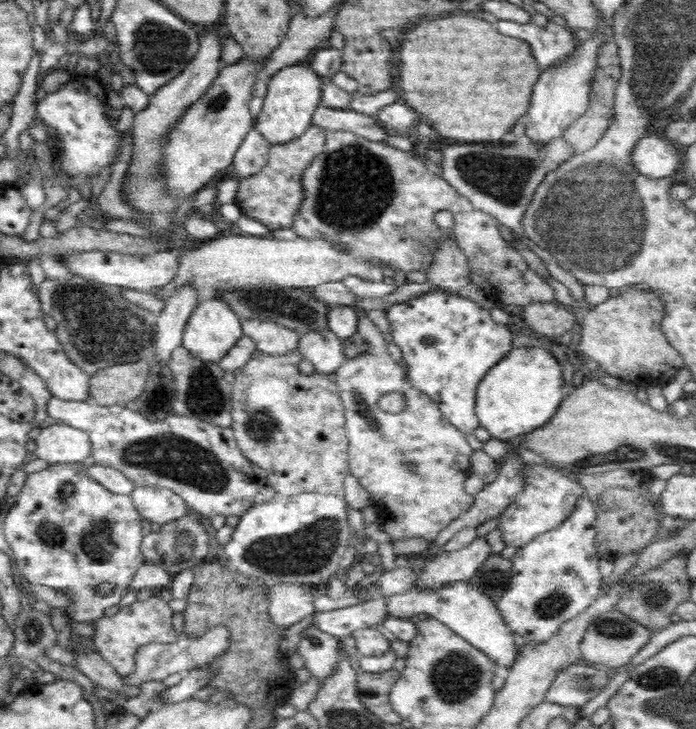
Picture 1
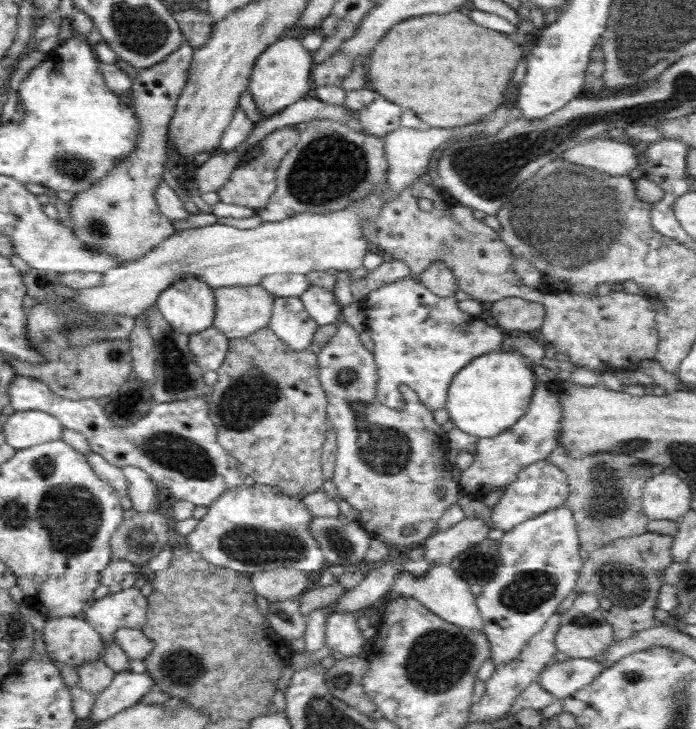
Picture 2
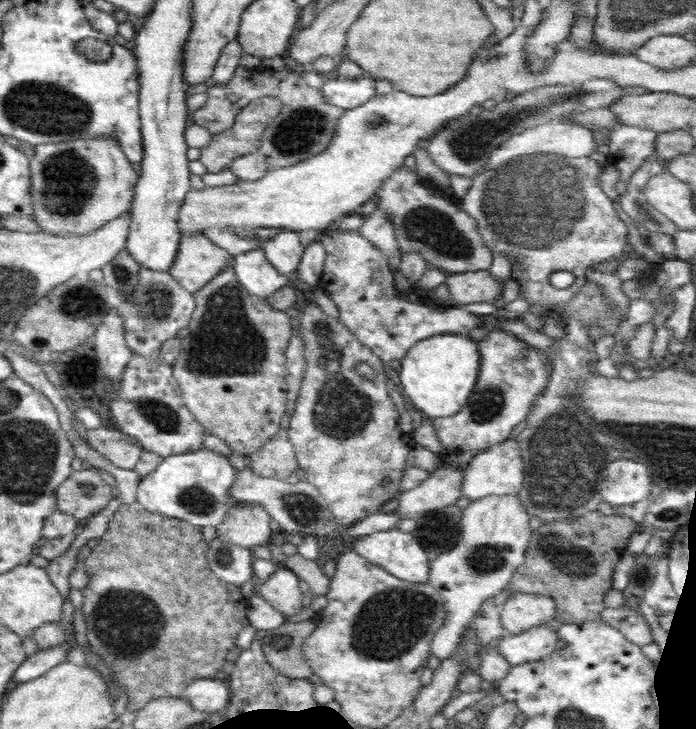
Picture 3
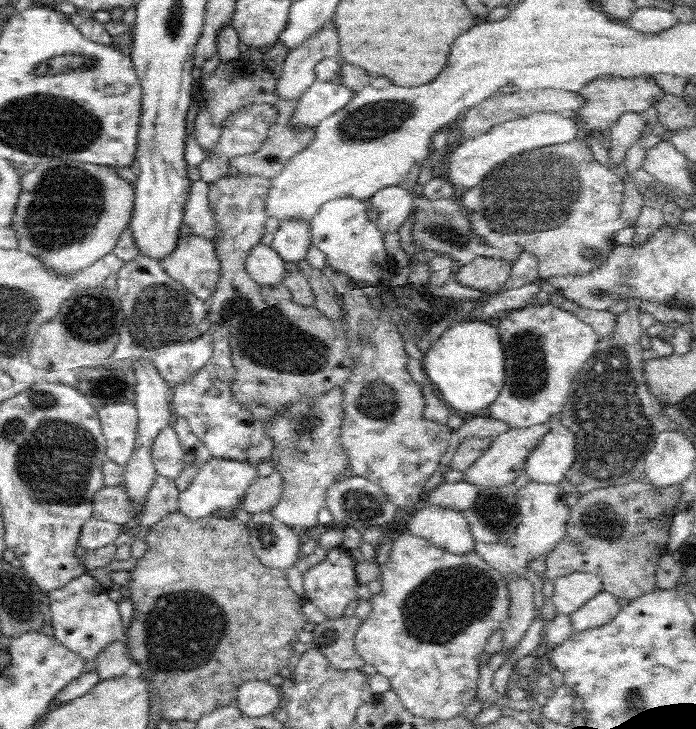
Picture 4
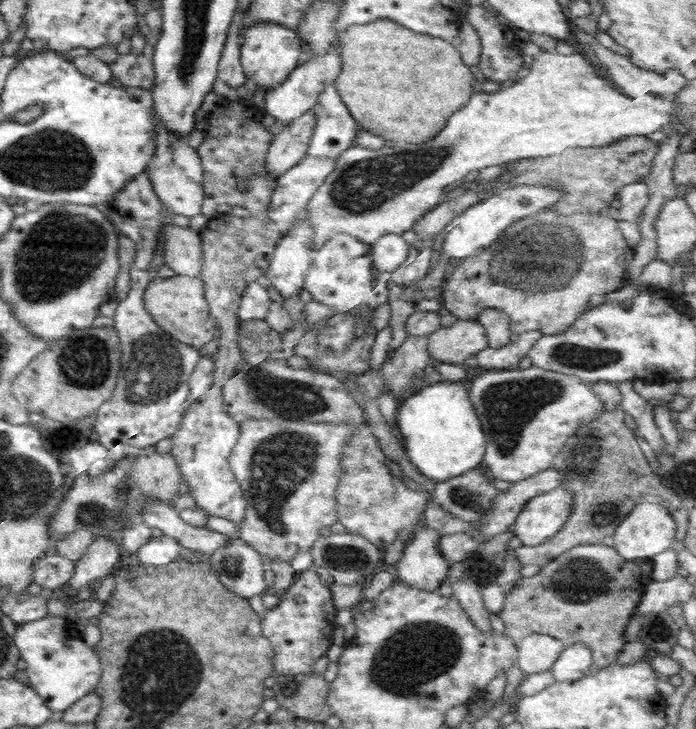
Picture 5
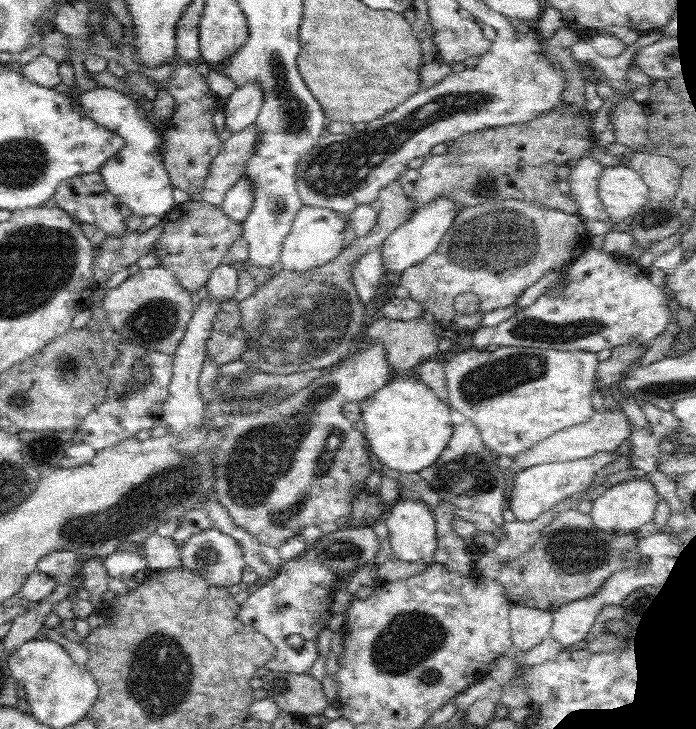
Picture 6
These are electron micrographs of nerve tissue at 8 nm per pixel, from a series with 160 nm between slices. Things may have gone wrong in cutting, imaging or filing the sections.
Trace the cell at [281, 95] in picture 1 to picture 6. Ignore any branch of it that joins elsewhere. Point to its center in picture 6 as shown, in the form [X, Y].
[223, 30]

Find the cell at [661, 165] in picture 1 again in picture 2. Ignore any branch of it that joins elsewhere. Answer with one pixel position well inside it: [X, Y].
[607, 154]

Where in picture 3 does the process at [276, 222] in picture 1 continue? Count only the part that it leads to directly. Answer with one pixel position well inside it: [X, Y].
[245, 137]

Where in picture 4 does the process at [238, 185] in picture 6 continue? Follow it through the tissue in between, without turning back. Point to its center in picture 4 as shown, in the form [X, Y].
[323, 98]

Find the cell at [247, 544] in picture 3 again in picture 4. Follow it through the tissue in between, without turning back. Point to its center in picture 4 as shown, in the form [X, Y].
[307, 453]

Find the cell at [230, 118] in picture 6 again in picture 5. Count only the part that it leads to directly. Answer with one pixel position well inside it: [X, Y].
[288, 103]

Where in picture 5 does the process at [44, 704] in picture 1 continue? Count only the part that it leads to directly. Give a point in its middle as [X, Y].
[6, 704]

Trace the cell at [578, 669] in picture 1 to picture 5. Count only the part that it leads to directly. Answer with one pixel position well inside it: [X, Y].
[575, 663]

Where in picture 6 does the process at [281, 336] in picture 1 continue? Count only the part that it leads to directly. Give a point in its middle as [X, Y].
[152, 308]

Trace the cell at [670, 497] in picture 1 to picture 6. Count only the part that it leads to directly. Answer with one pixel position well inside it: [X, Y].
[624, 508]

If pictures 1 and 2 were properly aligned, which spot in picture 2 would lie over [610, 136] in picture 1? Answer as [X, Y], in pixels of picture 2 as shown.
[591, 128]

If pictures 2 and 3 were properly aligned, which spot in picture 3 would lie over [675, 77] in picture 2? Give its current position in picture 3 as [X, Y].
[657, 60]

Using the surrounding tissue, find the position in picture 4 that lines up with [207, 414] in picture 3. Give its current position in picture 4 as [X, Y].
[247, 412]

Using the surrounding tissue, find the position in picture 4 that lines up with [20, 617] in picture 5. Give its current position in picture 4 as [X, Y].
[50, 583]

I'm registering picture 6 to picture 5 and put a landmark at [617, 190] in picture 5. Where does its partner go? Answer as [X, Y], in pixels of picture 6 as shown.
[572, 162]

